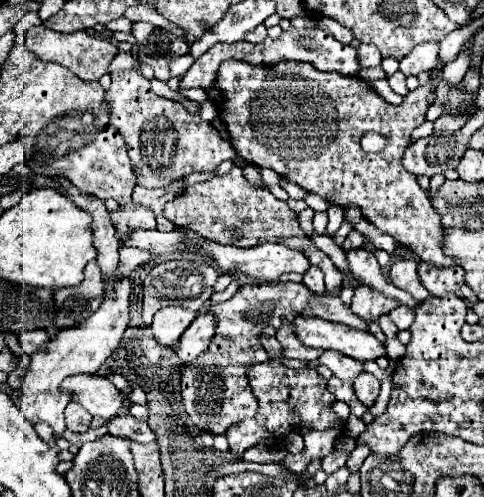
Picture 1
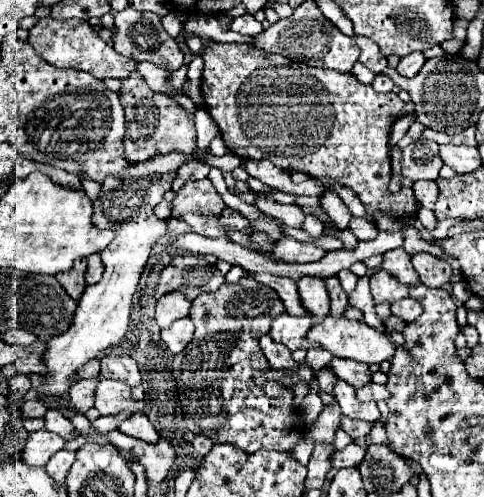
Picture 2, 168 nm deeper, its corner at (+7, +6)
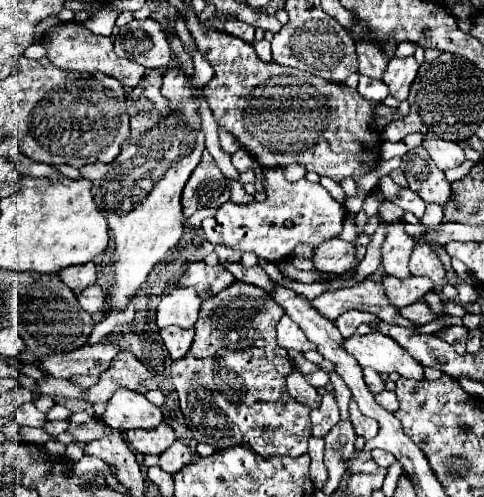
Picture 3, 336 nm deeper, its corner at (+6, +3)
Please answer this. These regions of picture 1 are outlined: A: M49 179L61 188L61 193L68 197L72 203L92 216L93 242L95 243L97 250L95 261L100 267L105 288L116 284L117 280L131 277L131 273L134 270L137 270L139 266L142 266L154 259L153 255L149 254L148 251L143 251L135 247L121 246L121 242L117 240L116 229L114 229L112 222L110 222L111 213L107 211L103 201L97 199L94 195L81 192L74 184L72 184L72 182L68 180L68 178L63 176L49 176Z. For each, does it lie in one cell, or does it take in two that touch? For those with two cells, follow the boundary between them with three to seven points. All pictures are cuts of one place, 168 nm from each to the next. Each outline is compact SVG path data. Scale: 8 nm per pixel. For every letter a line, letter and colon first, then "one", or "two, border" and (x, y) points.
A: two, border (121, 246), (118, 249), (118, 260), (112, 274), (117, 279)

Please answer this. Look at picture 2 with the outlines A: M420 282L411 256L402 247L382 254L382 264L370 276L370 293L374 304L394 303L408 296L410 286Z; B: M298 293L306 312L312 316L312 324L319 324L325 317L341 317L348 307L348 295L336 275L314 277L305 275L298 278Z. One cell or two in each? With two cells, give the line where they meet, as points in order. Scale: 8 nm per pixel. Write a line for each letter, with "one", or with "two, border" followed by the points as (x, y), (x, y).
A: two, border (380, 268), (382, 267), (399, 281), (409, 286)
B: two, border (324, 278), (328, 297), (330, 315)

